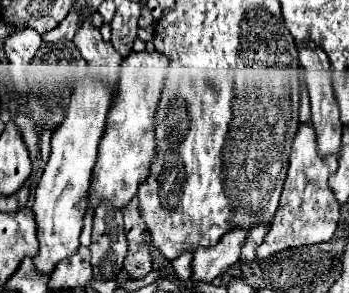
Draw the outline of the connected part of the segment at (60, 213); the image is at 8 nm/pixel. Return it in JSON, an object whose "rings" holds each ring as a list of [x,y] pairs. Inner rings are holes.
{"rings":[[[103,83],[77,85],[77,95],[73,91],[63,123],[59,125],[59,129],[53,131],[51,159],[37,185],[33,203],[39,239],[39,253],[37,257],[33,257],[33,263],[39,273],[49,275],[61,259],[71,257],[79,247],[79,235],[83,229],[83,215],[87,205],[85,195],[89,191],[89,181],[97,157],[97,145],[103,137],[109,105],[111,91]]]}

